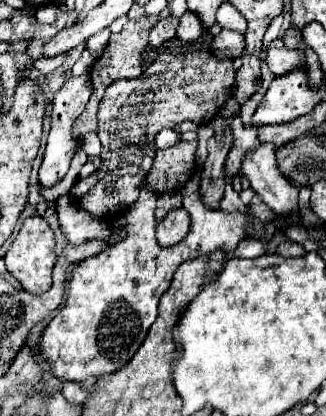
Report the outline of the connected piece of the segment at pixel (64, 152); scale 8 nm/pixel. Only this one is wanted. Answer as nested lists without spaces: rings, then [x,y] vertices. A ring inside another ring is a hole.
[[[87,76],[69,78],[59,88],[59,92],[55,92],[53,108],[51,108],[51,132],[49,132],[43,162],[41,162],[41,168],[39,168],[41,186],[49,188],[49,186],[55,186],[57,182],[61,182],[65,178],[65,174],[69,170],[69,164],[71,164],[71,158],[79,150],[79,144],[77,144],[77,140],[73,138],[73,132],[71,132],[71,126],[79,118],[79,114],[85,110],[87,102],[89,102],[89,96],[91,96],[91,82],[89,82]]]

